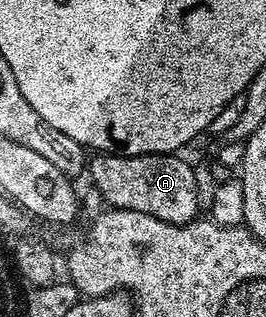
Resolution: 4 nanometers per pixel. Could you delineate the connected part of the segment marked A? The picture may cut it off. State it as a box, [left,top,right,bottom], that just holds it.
[89,154,201,226]

